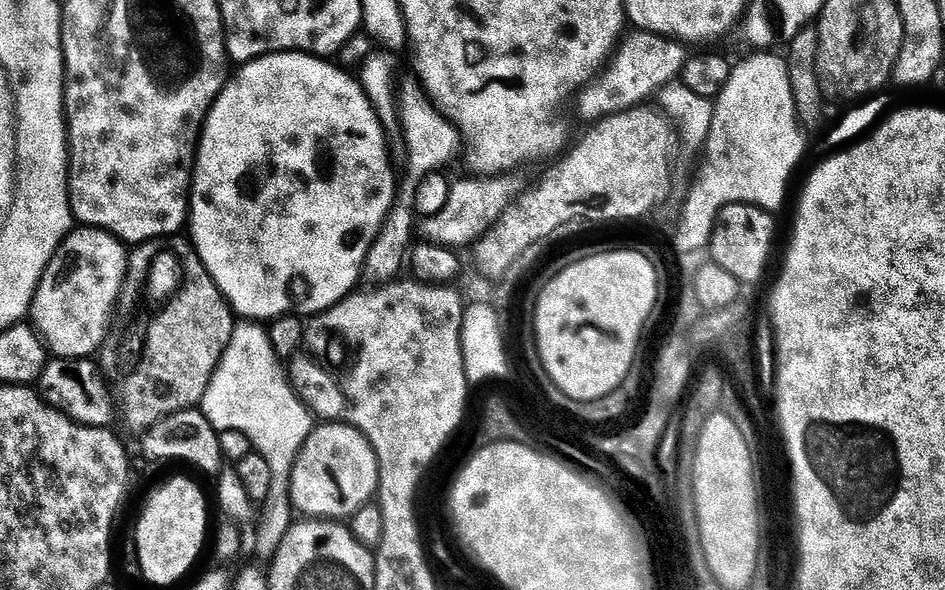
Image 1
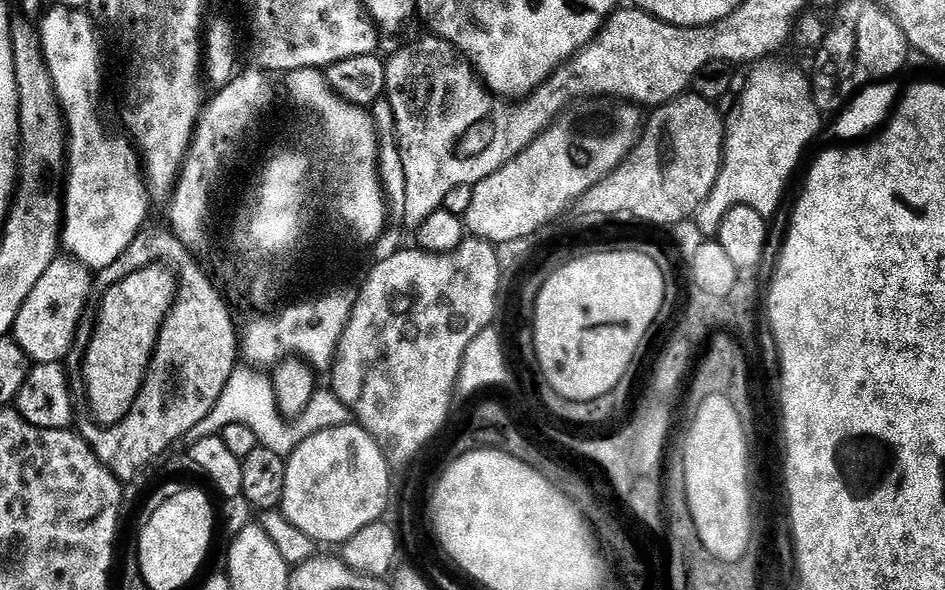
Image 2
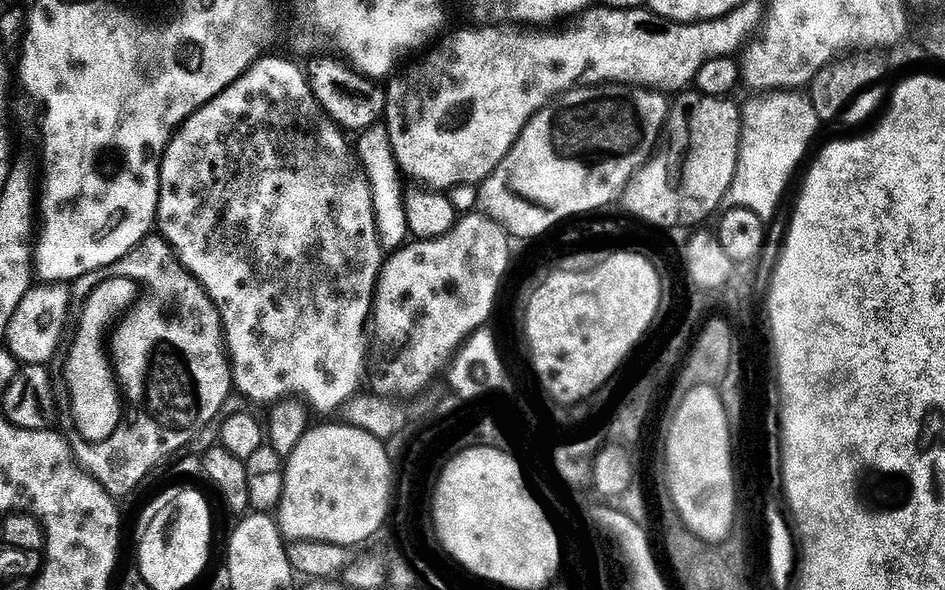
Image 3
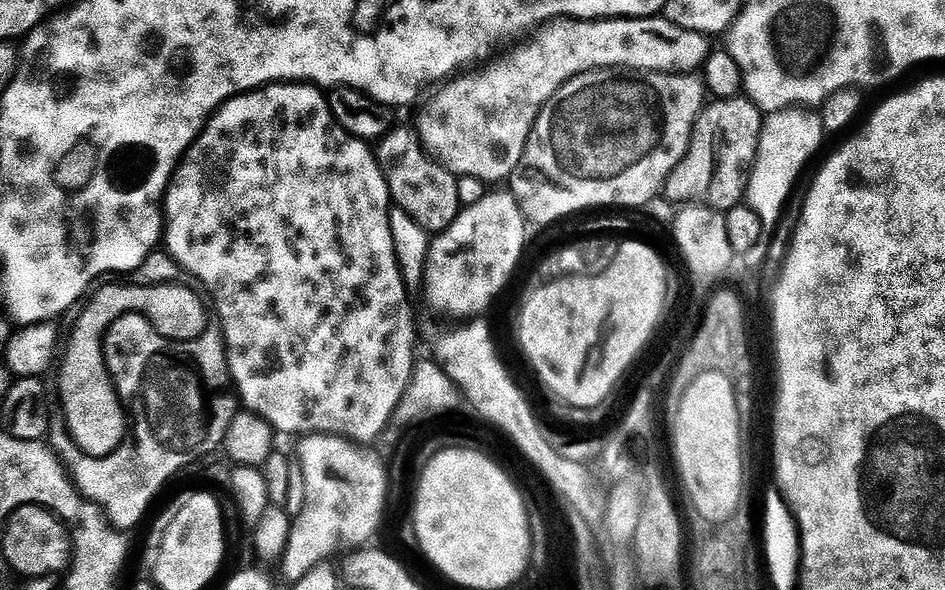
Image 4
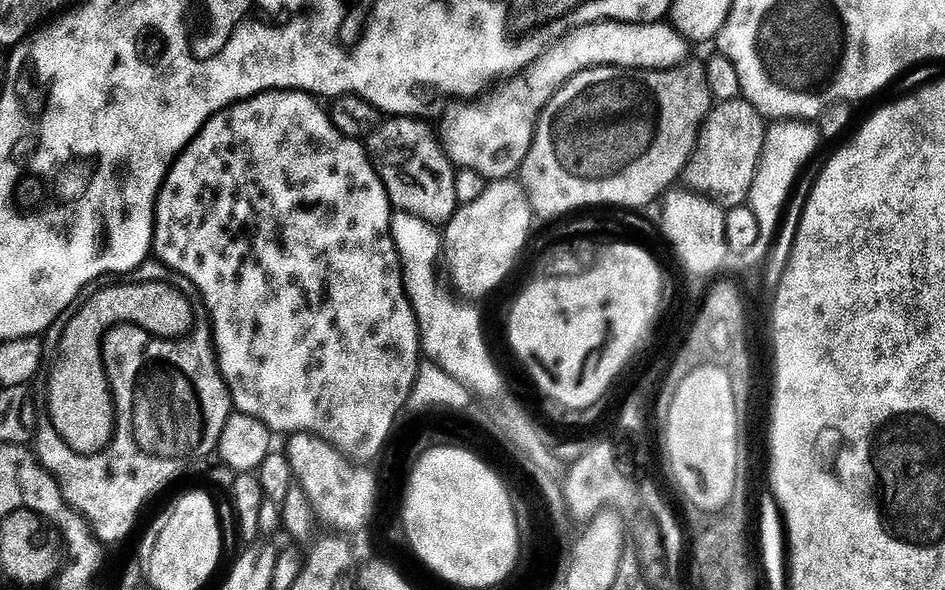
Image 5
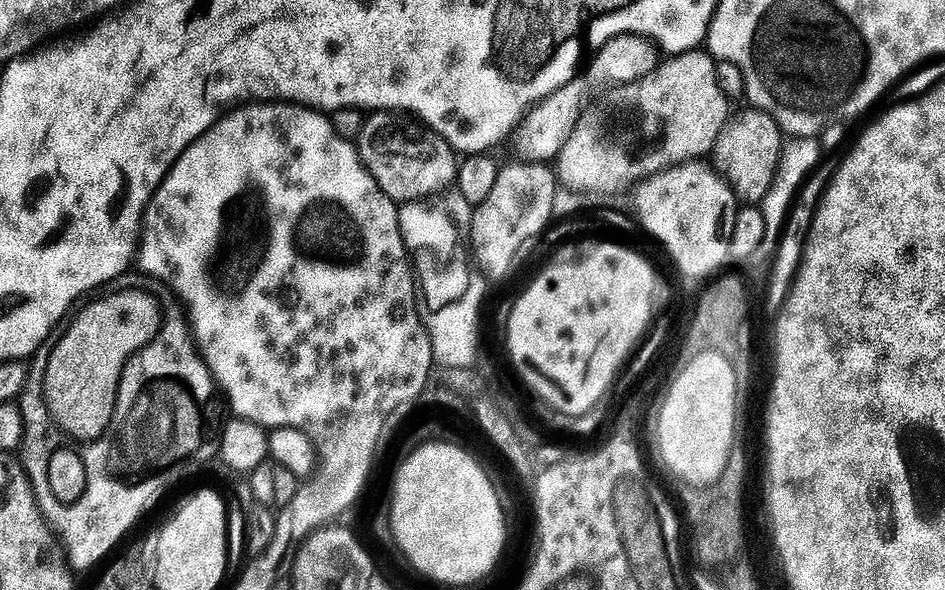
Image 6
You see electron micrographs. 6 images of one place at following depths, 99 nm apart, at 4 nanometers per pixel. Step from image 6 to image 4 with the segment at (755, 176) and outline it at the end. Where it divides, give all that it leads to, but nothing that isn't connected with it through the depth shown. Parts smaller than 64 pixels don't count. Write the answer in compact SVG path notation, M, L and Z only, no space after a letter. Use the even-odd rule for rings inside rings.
M744 94L705 103L695 117L692 137L696 145L688 148L685 157L688 164L681 161L676 168L680 172L680 180L676 180L676 196L696 196L696 205L704 205L723 214L731 208L741 207L752 165L756 163L764 122L761 109ZM696 184L700 184L700 188L696 188Z

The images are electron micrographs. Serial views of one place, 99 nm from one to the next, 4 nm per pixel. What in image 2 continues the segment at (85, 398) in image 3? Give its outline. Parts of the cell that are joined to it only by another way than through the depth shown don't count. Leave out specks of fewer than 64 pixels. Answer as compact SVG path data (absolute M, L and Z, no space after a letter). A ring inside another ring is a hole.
M155 263L126 276L101 295L100 312L84 356L84 384L87 403L100 421L113 423L138 393L142 374L152 362L152 351L165 318L179 294L175 271Z

